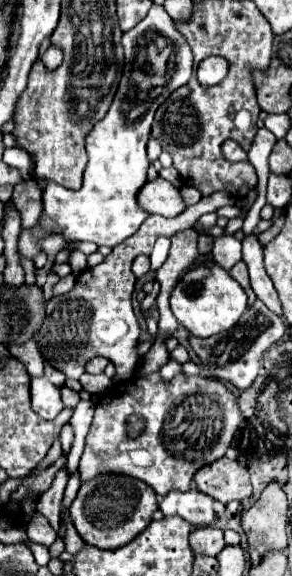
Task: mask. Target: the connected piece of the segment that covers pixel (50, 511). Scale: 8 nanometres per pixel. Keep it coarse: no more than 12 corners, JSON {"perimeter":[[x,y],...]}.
{"perimeter":[[57,471],[51,487],[41,495],[37,511],[59,527],[61,497],[69,473]]}

